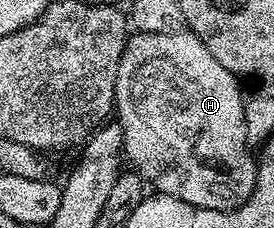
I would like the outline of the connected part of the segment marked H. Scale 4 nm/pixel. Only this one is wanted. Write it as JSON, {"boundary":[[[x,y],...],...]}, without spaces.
{"boundary":[[[190,30],[182,32],[135,32],[128,35],[127,45],[121,54],[121,62],[117,66],[117,82],[115,83],[115,106],[114,115],[117,123],[123,131],[123,152],[131,159],[130,167],[143,177],[148,185],[151,184],[156,193],[164,196],[172,196],[181,202],[189,202],[198,208],[208,208],[209,210],[221,210],[230,212],[232,208],[240,208],[247,201],[249,194],[255,185],[255,170],[257,167],[256,157],[247,143],[247,127],[245,126],[245,110],[243,109],[244,89],[239,89],[241,85],[240,77],[234,76],[197,38]]]}

